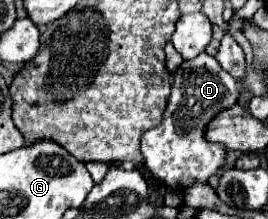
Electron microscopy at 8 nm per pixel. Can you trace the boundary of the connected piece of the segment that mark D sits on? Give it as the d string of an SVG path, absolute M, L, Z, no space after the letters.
M206 52L198 54L190 62L184 62L176 70L162 124L142 134L142 156L150 174L172 190L180 188L180 184L184 188L194 180L206 182L212 174L216 174L224 162L224 148L208 142L204 138L204 128L216 112L234 106L238 96L238 82L228 76L228 72L222 70L222 66Z

